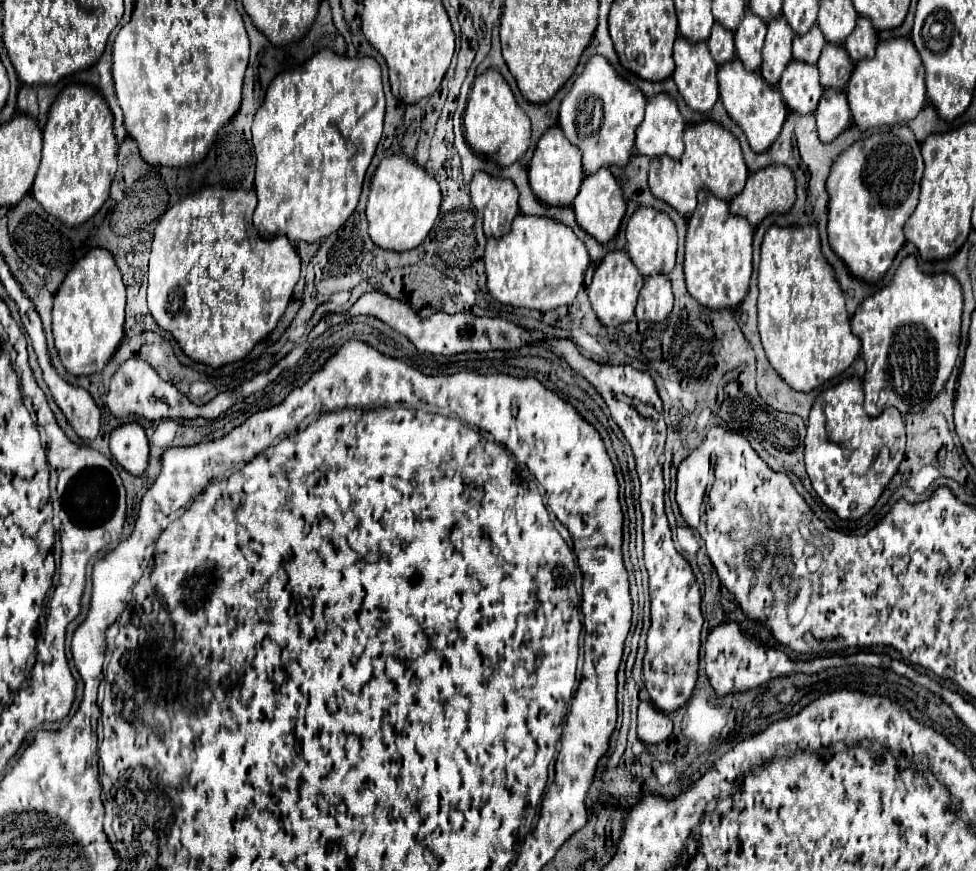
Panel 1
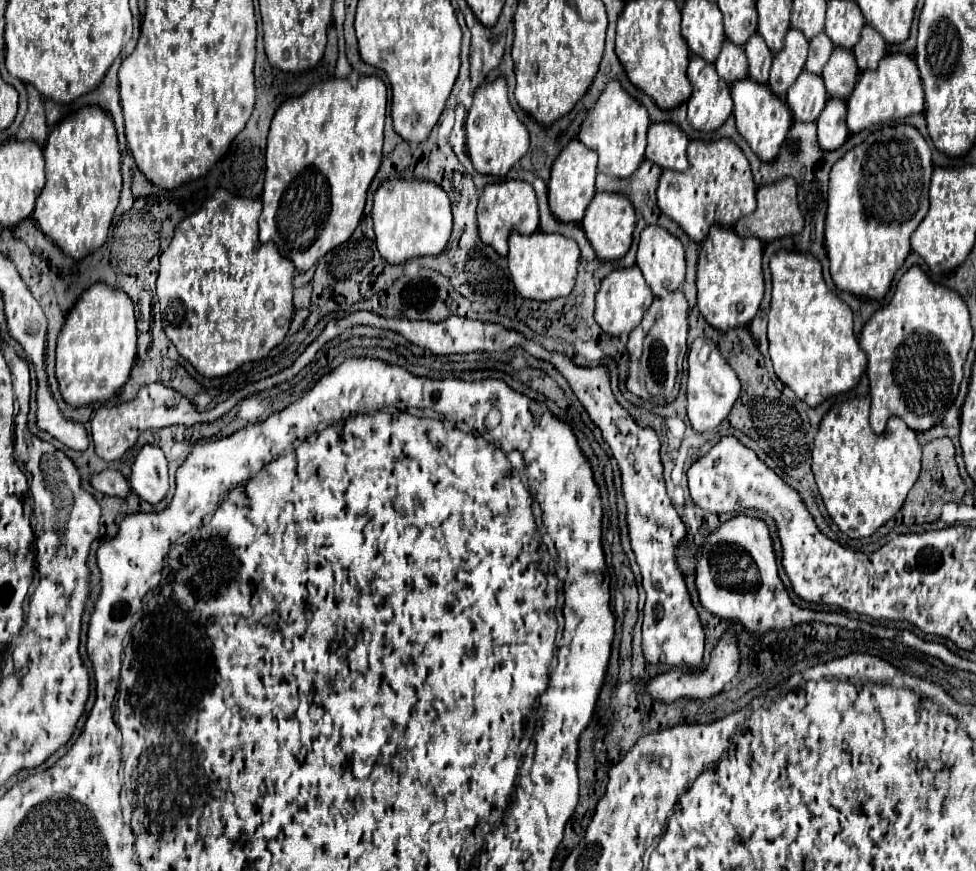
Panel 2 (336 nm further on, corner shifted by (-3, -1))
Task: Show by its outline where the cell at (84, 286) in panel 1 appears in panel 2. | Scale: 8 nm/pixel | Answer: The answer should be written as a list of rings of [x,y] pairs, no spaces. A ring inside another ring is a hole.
[[[95,283],[69,311],[57,341],[57,381],[69,407],[111,399],[127,381],[137,355],[137,325],[131,299],[105,283]]]

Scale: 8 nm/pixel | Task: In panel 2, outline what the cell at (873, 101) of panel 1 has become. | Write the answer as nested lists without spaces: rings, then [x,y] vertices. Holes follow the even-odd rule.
[[[889,53],[879,61],[875,71],[863,71],[847,101],[847,125],[851,133],[859,133],[871,125],[905,119],[925,109],[925,93],[919,79],[915,59],[907,53]]]

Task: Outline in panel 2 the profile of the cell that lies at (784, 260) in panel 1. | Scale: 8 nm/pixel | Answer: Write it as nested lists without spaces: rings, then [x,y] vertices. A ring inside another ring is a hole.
[[[779,251],[771,257],[771,275],[773,299],[769,309],[769,355],[775,367],[775,375],[789,389],[793,389],[795,395],[803,399],[809,407],[817,407],[831,395],[839,395],[853,389],[867,367],[867,355],[857,343],[853,331],[853,313],[849,305],[843,303],[825,285],[825,279],[821,275],[821,263],[811,253]]]

